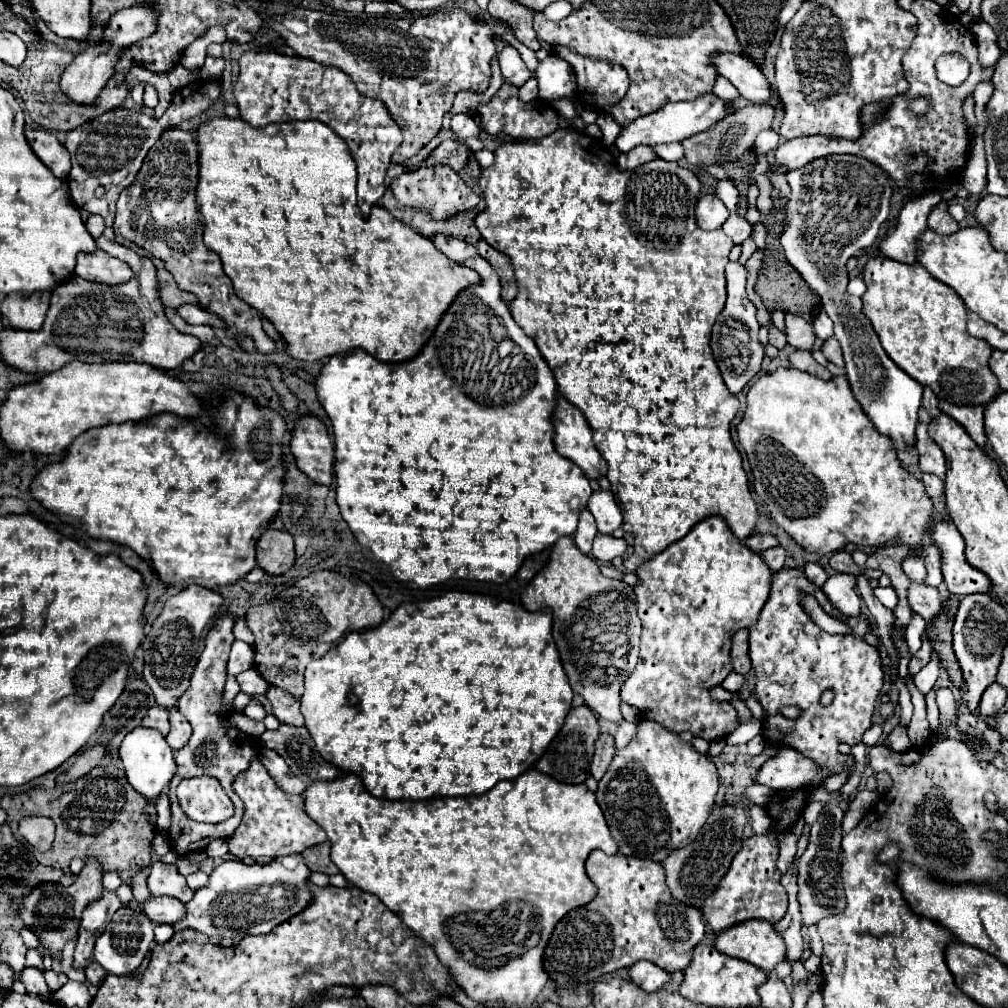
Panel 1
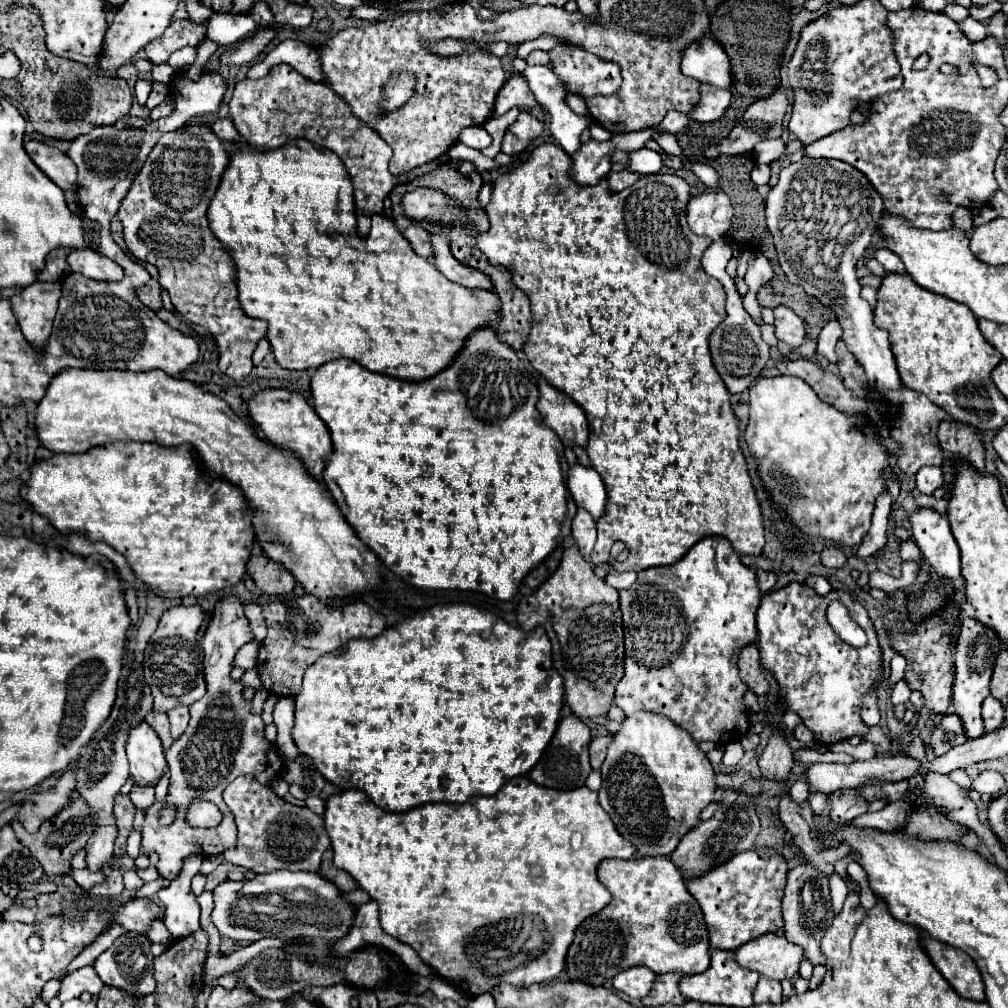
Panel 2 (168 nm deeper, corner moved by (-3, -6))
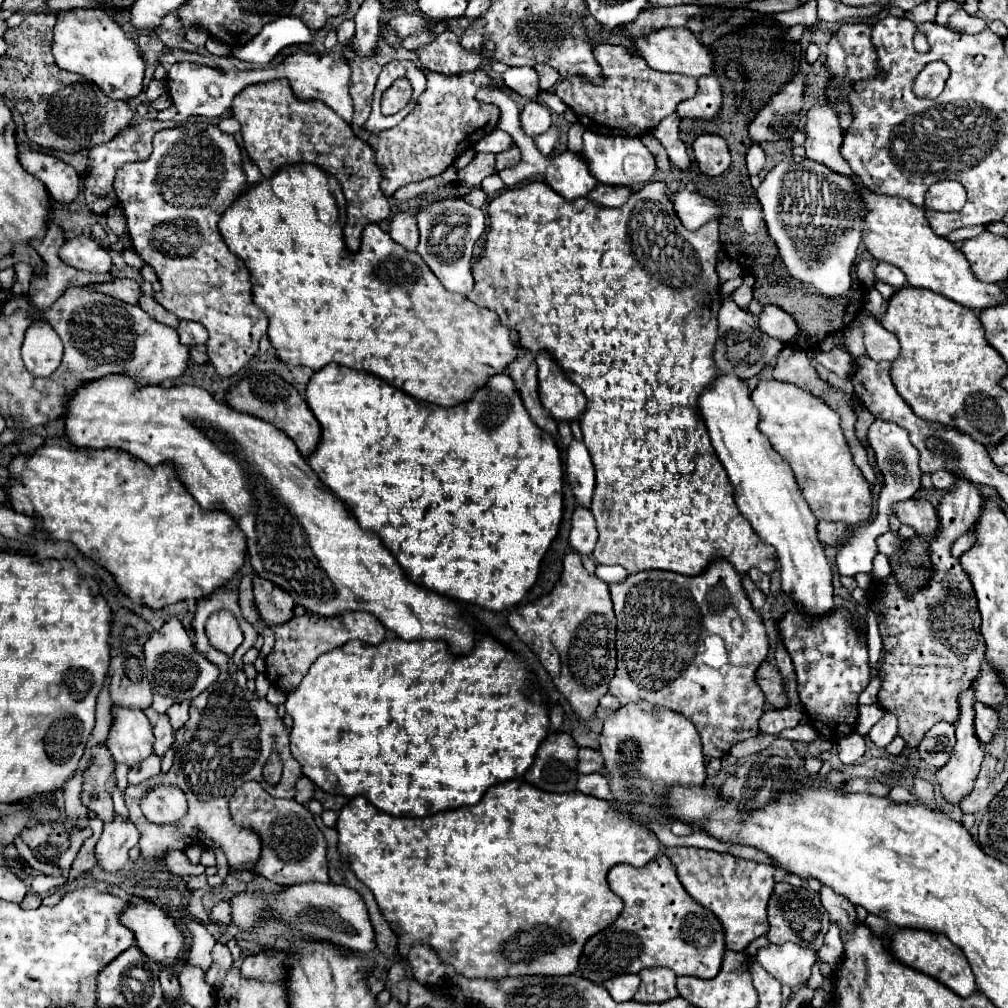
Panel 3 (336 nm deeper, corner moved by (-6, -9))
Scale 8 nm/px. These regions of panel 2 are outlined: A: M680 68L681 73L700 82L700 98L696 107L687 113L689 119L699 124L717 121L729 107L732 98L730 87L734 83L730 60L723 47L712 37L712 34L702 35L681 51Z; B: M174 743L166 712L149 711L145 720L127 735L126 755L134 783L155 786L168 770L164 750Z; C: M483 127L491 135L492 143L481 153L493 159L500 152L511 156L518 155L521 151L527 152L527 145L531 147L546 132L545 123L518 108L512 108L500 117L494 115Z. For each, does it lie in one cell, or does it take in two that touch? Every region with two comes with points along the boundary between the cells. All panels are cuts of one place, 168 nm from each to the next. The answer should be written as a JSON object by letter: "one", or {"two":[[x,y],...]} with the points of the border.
{"A":{"two":[[700,83],[705,82],[729,89]]},"B":{"two":[[144,721],[157,735],[163,750]]},"C":{"two":[[521,111],[504,132],[500,144],[501,151]]}}

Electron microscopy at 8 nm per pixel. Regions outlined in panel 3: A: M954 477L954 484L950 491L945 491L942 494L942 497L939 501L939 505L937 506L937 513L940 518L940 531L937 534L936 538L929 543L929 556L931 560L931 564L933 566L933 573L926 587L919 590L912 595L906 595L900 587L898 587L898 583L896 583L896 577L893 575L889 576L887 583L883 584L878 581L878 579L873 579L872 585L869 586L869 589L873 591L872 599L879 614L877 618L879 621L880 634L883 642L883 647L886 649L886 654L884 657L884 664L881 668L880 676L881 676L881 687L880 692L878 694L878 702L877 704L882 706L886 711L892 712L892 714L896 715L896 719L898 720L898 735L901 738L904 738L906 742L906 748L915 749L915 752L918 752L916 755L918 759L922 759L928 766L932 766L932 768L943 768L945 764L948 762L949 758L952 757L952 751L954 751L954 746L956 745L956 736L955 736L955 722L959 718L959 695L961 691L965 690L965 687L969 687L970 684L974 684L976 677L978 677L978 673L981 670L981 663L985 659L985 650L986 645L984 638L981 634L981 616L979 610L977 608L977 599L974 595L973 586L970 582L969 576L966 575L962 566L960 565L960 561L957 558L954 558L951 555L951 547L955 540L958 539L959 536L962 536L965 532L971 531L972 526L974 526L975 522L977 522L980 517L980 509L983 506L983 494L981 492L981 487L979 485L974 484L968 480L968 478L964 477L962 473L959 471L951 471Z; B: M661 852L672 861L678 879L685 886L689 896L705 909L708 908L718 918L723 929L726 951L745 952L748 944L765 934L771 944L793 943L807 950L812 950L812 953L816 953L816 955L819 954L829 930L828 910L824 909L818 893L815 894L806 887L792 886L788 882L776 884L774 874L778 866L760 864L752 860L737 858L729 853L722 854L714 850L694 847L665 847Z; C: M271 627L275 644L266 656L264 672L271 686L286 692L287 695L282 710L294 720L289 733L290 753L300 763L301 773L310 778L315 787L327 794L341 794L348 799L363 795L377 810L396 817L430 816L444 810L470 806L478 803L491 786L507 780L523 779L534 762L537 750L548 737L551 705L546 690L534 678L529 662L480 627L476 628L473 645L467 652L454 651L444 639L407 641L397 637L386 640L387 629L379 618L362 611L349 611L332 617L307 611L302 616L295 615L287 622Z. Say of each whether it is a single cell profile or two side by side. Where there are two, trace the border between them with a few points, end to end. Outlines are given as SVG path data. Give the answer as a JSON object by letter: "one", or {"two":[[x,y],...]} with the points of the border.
{"A":{"two":[[954,723],[952,721],[939,721],[921,738],[915,749]]},"B":{"two":[[775,883],[767,902],[768,929],[766,934]]},"C":{"two":[[384,639],[374,644],[351,639],[323,652],[307,669],[298,685],[287,695]]}}

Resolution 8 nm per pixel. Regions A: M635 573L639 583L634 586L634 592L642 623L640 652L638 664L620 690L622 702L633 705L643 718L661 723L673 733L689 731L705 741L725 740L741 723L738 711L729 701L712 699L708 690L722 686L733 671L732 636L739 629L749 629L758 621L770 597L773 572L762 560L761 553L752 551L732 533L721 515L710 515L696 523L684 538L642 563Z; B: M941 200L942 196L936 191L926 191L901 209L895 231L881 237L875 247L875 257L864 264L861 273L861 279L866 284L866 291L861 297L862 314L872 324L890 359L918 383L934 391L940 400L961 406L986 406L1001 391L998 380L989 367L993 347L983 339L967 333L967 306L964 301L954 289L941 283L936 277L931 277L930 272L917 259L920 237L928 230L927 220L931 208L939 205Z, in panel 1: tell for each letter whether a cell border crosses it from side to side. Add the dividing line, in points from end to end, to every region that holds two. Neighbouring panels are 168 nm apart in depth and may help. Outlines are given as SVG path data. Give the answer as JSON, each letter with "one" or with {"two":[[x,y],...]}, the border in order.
{"A":"one","B":{"two":[[877,253],[882,253],[891,259],[901,262],[918,264]]}}

